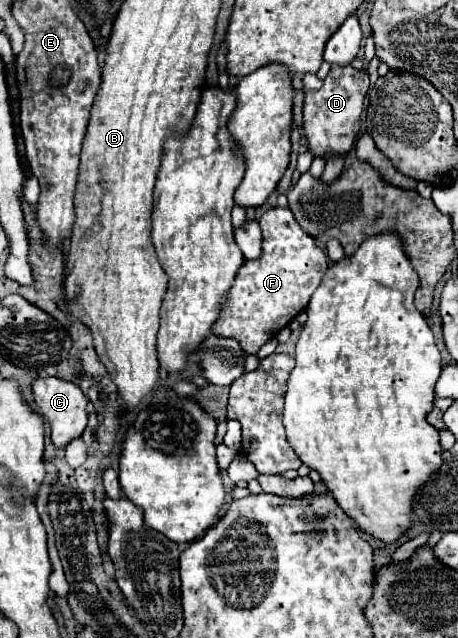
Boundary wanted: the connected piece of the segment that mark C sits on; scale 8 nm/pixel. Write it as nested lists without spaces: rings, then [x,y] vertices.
[[[47,376],[47,378],[37,378],[33,382],[33,396],[35,396],[35,404],[39,408],[39,414],[45,422],[49,422],[51,426],[51,442],[55,444],[55,448],[65,448],[69,442],[81,438],[85,426],[87,426],[87,396],[81,392],[79,386]]]

